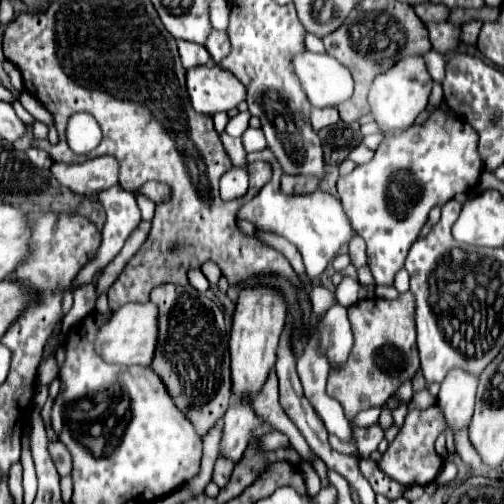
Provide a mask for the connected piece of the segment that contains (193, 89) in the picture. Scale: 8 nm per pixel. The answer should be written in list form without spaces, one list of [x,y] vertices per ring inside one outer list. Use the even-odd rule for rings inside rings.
[[[198,66],[186,74],[192,108],[202,114],[228,112],[246,100],[244,84],[228,70]]]

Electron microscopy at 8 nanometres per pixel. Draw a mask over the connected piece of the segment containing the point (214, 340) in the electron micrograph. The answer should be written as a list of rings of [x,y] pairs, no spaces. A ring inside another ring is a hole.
[[[160,284],[150,292],[150,300],[160,308],[160,336],[154,354],[154,372],[162,374],[174,402],[204,436],[232,404],[230,354],[224,310],[208,296],[200,294],[190,284]],[[188,384],[188,386],[186,386]]]

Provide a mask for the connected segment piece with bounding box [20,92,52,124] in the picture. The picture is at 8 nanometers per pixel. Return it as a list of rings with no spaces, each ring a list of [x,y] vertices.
[[[22,92],[20,94],[20,104],[36,118],[36,120],[40,120],[40,122],[44,122],[44,124],[48,124],[48,122],[52,122],[52,116],[50,116],[50,112],[34,98],[34,96],[30,96],[28,92]]]

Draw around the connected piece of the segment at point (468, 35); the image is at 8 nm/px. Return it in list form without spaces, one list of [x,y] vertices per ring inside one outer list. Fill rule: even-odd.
[[[473,20],[463,24],[461,27],[460,40],[469,45],[475,45],[483,23],[480,20]]]

